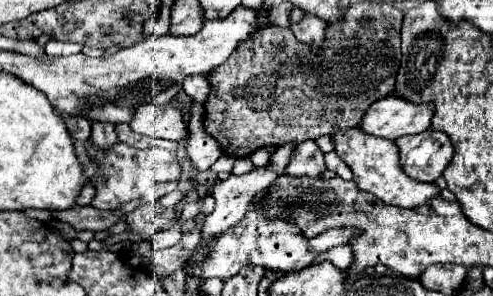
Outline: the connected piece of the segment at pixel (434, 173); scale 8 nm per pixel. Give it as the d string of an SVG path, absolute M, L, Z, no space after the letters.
M433 129L399 137L395 143L405 175L423 183L433 183L439 179L453 157L451 139L445 133Z

